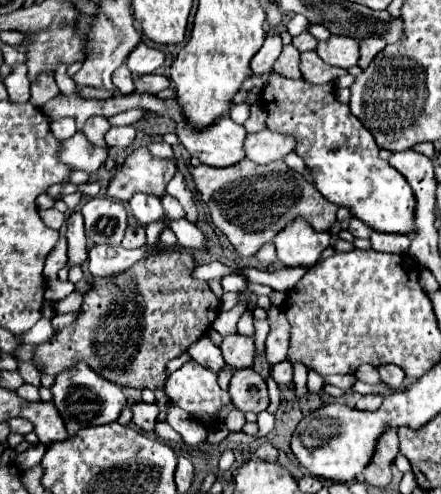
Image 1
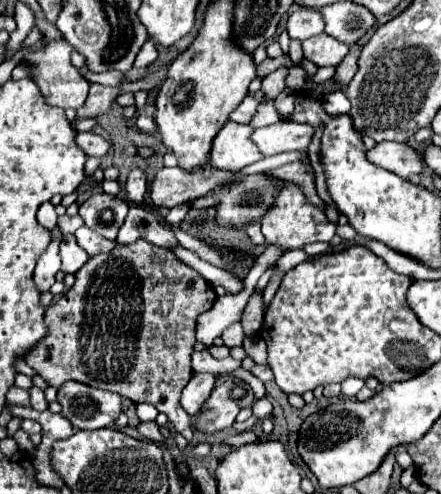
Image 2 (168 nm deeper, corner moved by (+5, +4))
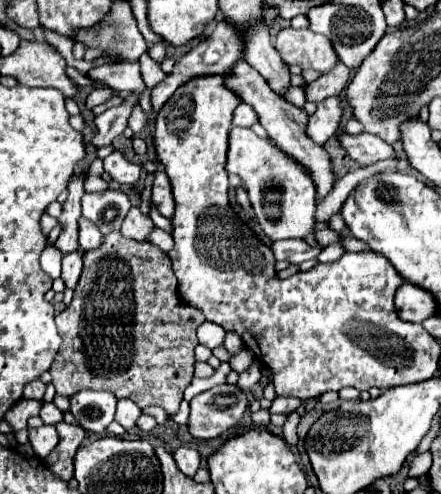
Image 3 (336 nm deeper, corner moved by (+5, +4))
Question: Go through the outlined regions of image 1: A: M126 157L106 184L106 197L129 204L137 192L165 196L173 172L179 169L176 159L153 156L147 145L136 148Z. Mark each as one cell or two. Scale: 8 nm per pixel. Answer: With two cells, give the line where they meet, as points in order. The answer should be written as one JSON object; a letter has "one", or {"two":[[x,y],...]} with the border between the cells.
{"A":"one"}

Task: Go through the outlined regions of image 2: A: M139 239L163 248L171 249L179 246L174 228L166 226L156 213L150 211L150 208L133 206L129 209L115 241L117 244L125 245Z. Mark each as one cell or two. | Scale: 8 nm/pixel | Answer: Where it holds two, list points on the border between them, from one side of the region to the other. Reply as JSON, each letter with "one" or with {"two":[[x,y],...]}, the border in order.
{"A":"one"}

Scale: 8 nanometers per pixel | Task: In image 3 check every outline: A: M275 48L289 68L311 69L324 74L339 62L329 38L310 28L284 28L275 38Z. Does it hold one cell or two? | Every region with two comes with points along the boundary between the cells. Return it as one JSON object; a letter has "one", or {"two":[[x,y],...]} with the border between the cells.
{"A":"one"}

